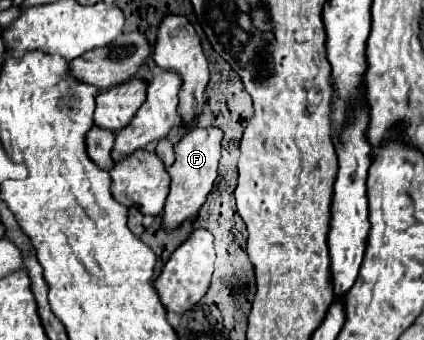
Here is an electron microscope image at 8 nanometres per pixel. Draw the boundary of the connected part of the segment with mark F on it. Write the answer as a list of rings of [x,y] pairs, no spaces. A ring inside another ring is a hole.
[[[192,127],[176,145],[176,161],[172,167],[168,167],[168,175],[172,179],[170,193],[164,207],[164,229],[176,229],[184,219],[198,213],[202,203],[206,201],[206,195],[212,191],[212,185],[216,181],[218,161],[220,161],[220,149],[222,149],[222,131],[218,127]]]

